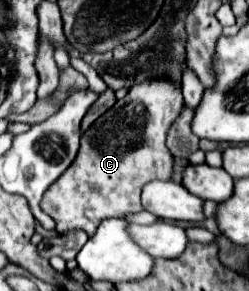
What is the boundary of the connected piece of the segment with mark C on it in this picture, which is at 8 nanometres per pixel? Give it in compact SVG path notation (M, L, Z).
M151 79L143 81L129 89L129 93L117 101L105 115L101 115L81 137L81 149L77 153L77 161L45 191L41 201L41 209L55 219L57 231L67 233L75 229L83 229L87 235L93 235L99 223L107 217L123 217L125 213L141 211L141 189L145 183L153 179L171 179L173 173L173 155L165 145L165 137L169 125L177 119L181 111L183 97L181 89L171 79Z

